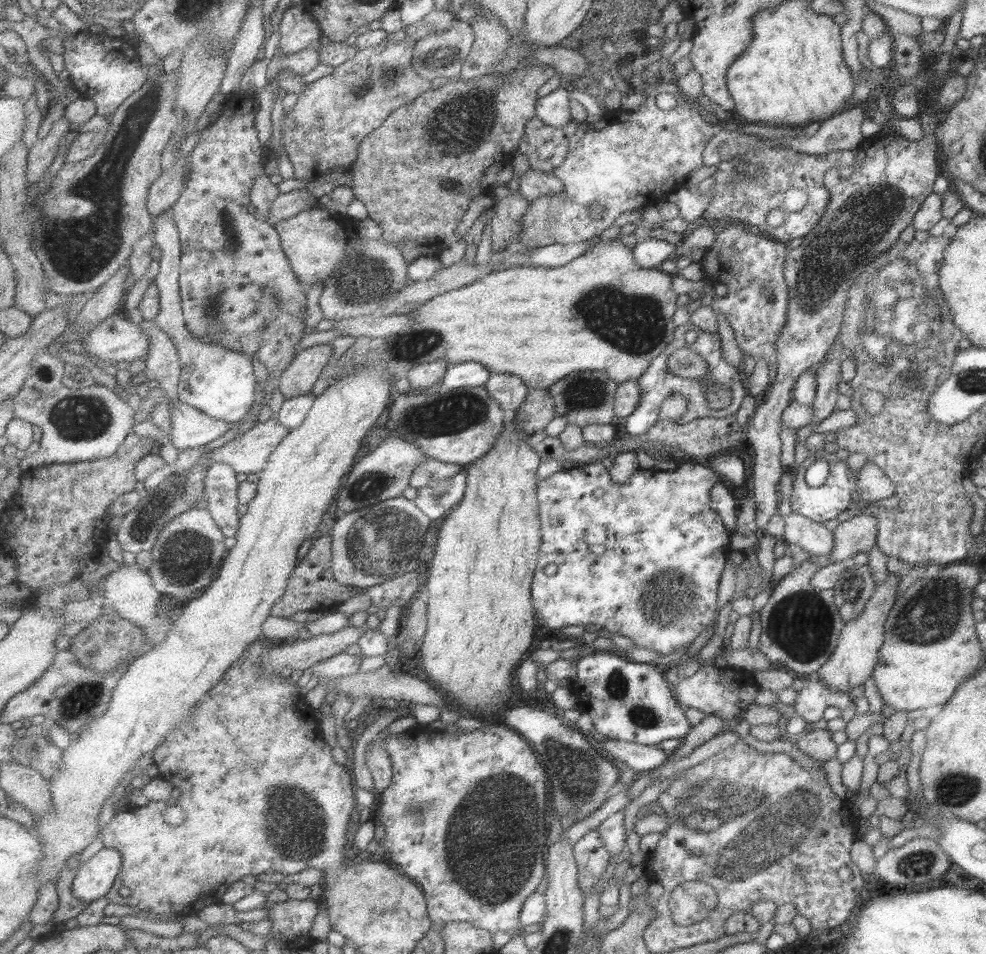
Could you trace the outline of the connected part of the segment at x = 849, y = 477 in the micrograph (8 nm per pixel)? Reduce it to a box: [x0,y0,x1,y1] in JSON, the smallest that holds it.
[790,450,857,524]

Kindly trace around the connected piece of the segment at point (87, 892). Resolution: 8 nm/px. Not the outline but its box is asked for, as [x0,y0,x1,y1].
[73,848,124,902]

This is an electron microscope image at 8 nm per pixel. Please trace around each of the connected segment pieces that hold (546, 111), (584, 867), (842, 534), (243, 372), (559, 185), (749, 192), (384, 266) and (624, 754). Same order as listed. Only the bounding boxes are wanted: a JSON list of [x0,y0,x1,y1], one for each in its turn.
[[537,86,574,128],[573,829,610,894],[828,511,877,563],[152,209,257,423],[518,168,565,203],[703,140,855,243],[274,208,411,321],[595,737,669,772]]

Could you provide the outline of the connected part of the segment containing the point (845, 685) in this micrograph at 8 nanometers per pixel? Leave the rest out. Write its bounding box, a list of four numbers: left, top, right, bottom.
[814,575,899,694]

